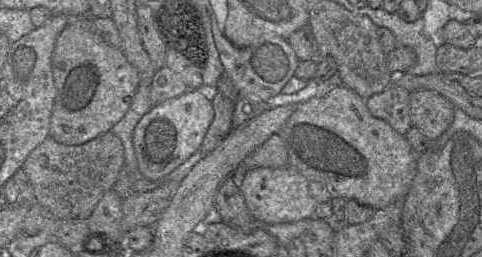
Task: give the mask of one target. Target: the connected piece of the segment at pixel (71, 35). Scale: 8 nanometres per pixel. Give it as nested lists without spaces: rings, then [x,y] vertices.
[[[71,18],[70,19],[70,22],[63,29],[63,31],[61,32],[61,34],[59,35],[57,39],[54,54],[53,54],[53,76],[54,76],[54,82],[56,86],[56,100],[55,100],[54,108],[52,112],[49,135],[53,139],[55,139],[57,142],[65,144],[65,145],[81,145],[90,140],[97,138],[98,136],[108,131],[112,131],[113,126],[117,124],[129,110],[132,104],[132,101],[134,99],[135,93],[140,85],[139,72],[128,61],[122,49],[108,44],[92,31],[85,29],[84,19],[85,18]]]

